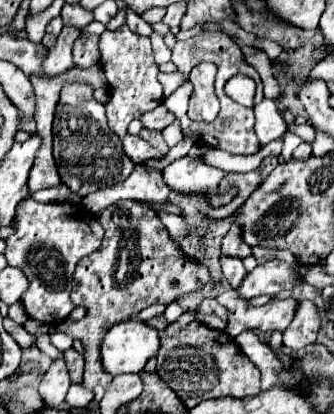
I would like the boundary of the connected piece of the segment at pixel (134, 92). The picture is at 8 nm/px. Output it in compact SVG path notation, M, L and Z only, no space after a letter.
M121 25L121 29L115 31L105 31L101 35L99 49L101 65L109 86L109 102L105 105L109 129L123 139L133 119L141 119L145 111L151 111L161 103L161 83L157 81L159 69L153 61L151 39L133 33L129 25Z

